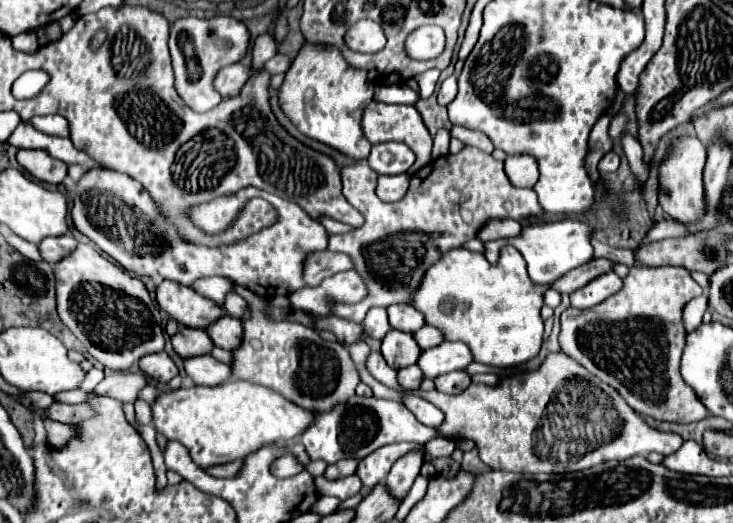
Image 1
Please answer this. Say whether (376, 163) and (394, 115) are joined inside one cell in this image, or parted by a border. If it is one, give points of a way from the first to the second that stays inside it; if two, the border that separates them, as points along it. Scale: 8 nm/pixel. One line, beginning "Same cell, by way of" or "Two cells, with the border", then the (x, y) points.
Two cells, with the border (372, 145), (395, 141), (409, 146), (418, 155), (418, 161), (416, 161), (416, 164), (408, 173)

